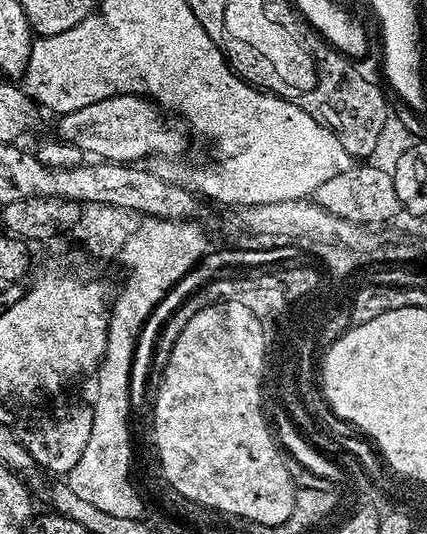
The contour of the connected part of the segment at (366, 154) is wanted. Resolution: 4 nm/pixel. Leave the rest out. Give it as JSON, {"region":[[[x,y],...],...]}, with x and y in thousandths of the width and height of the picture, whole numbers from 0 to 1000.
{"region":[[[792,97],[785,105],[761,105],[747,116],[742,144],[752,154],[752,210],[742,223],[794,258],[803,281],[820,296],[864,296],[885,272],[897,228],[916,213],[916,202],[883,157],[871,157],[824,110]]]}

